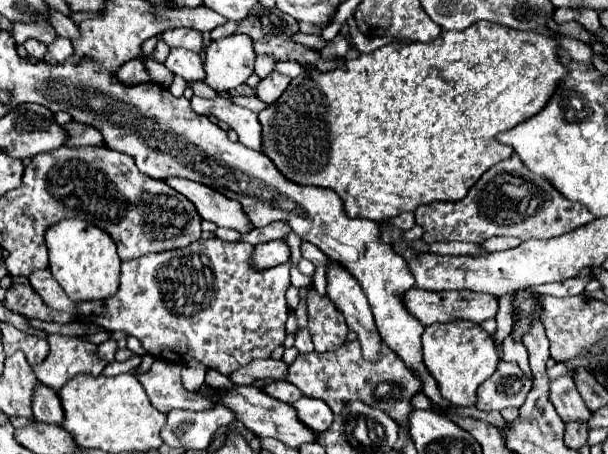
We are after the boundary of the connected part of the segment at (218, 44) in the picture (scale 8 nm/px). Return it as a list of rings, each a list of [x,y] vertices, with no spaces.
[[[244,33],[216,39],[206,49],[206,79],[214,91],[230,91],[242,85],[254,73],[254,43]]]

